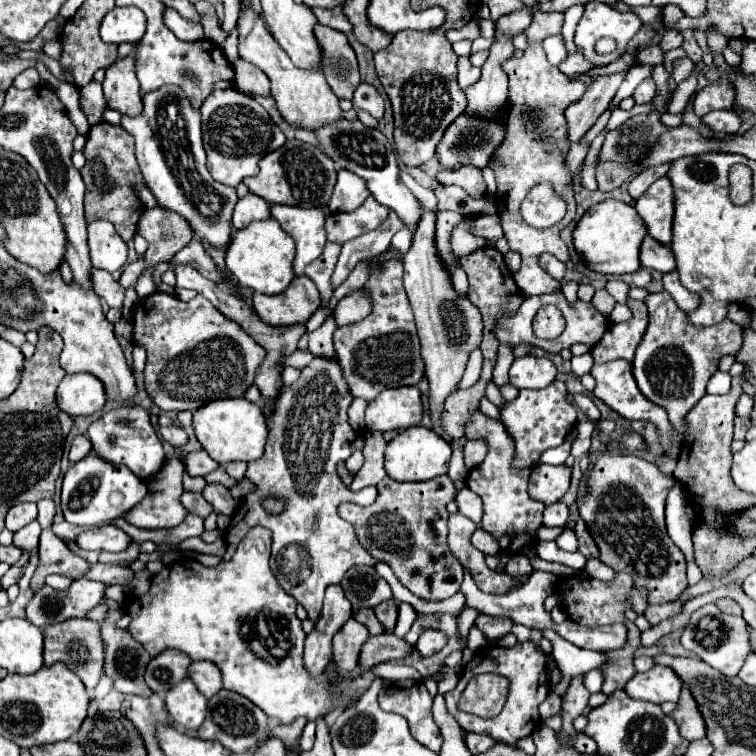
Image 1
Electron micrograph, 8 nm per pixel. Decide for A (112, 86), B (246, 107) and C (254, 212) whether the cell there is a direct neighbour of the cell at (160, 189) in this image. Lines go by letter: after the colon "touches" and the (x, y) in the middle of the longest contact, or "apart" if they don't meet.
A: touches (139, 112)
B: touches (205, 155)
C: touches (231, 215)

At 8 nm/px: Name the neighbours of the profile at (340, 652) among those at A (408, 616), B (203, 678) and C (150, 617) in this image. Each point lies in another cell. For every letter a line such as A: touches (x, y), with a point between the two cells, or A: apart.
A: apart
B: apart
C: touches (342, 669)

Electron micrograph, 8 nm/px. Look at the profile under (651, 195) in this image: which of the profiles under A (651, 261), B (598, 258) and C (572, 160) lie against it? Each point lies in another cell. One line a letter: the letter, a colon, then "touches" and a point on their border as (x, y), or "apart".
A: touches (658, 240)
B: touches (642, 220)
C: apart

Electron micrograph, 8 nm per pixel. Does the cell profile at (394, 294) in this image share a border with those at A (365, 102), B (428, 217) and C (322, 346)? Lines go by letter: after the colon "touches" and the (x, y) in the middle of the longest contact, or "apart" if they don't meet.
A: apart
B: touches (413, 317)
C: touches (333, 342)

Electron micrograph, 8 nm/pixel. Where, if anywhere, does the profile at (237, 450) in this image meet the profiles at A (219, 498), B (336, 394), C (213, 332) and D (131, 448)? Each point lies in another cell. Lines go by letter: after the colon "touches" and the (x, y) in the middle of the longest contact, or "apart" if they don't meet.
A: apart
B: touches (266, 439)
C: touches (216, 398)
D: apart

